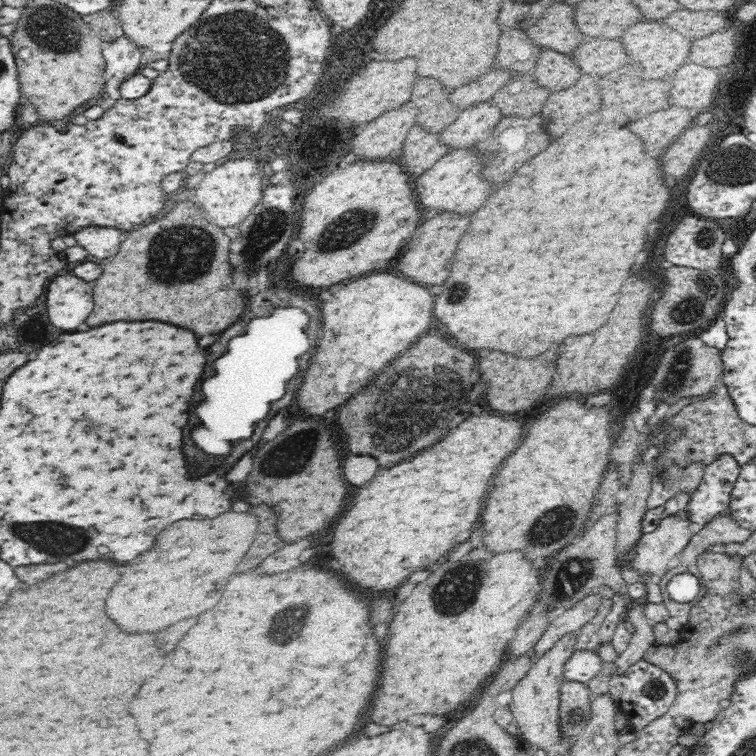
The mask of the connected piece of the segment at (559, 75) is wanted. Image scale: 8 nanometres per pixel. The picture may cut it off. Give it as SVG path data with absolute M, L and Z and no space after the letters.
M546 47L532 73L555 91L574 84L584 72L577 66L571 53L558 51L556 47Z

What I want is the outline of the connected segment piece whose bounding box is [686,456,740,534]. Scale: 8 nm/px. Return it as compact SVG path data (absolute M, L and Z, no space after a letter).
M720 456L704 469L700 486L690 495L687 522L696 534L717 519L732 518L730 500L740 468L730 456Z

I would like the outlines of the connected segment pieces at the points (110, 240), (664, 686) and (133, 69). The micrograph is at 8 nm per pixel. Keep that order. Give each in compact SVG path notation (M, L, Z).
M89 227L74 234L88 255L100 260L116 258L121 250L125 232L115 228Z
M640 659L621 671L614 665L610 672L608 695L616 702L618 710L624 713L626 720L632 721L635 731L644 733L652 722L668 714L677 697L677 684L668 671Z
M124 36L103 48L105 67L101 76L105 82L104 96L117 101L122 99L120 90L124 81L140 72L142 55Z

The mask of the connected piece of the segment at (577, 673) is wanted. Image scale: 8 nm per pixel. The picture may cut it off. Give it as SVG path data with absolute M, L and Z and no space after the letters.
M586 648L574 651L566 663L564 676L566 680L587 682L594 678L604 666L602 656L597 648Z

